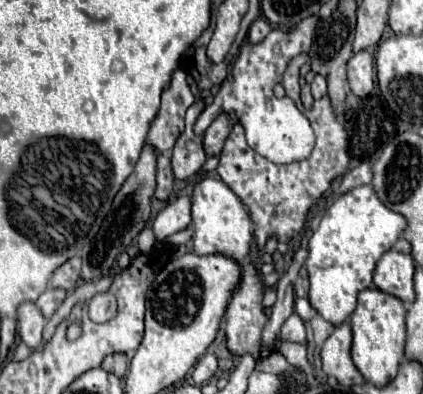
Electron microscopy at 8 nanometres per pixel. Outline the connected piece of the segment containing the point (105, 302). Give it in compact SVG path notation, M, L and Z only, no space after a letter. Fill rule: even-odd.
M103 292L93 296L89 302L89 318L93 322L107 322L117 314L117 298L111 292Z

